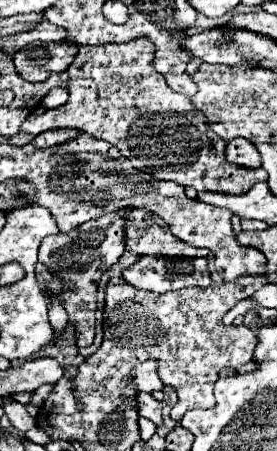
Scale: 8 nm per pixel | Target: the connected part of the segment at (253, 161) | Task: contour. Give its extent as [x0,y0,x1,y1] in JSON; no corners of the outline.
[225,138,261,168]

